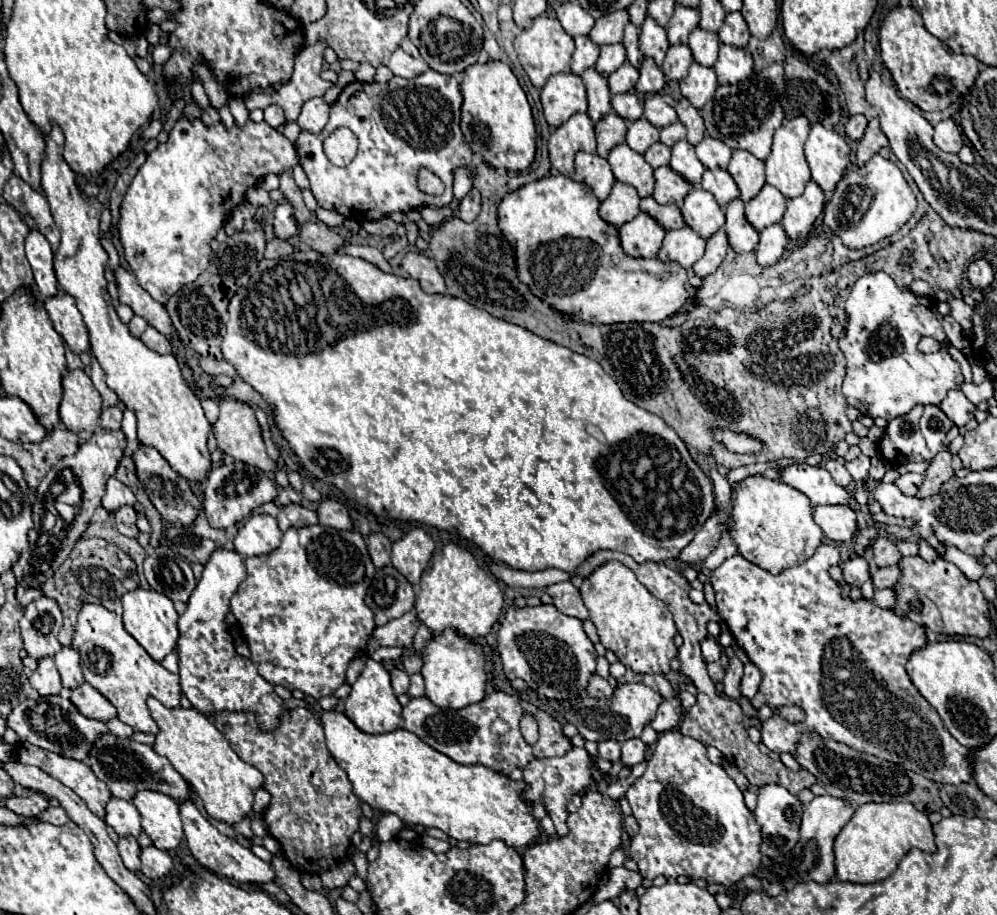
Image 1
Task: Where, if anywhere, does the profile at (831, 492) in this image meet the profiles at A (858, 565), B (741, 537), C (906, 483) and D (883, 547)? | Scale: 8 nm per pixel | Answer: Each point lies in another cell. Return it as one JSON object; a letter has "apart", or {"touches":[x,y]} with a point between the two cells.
{"A":"apart","B":{"touches":[798,491]},"C":"apart","D":"apart"}

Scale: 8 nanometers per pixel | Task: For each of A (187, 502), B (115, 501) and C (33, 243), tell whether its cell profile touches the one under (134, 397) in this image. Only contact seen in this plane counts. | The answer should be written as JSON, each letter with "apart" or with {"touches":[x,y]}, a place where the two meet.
{"A":{"touches":[166,461]},"B":"apart","C":{"touches":[55,272]}}

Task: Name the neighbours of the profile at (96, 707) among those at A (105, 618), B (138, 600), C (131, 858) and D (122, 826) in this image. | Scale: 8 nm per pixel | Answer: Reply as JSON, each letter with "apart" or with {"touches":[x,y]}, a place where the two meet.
{"A":{"touches":[103,695]},"B":"apart","C":"apart","D":"apart"}

